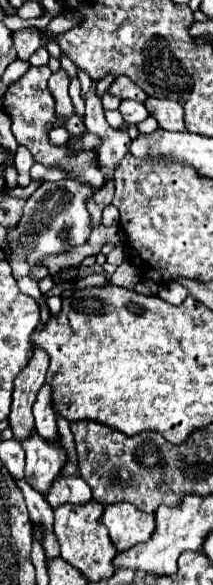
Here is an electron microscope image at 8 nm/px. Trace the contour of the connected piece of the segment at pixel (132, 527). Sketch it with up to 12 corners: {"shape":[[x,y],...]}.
{"shape":[[128,502],[106,506],[100,522],[120,552],[146,542],[154,514]]}

